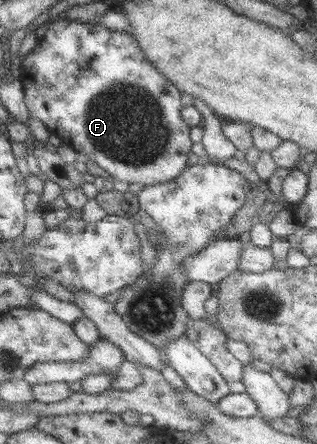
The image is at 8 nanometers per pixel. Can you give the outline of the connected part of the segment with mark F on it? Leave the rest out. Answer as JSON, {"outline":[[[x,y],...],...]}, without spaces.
{"outline":[[[60,16],[48,22],[45,36],[37,43],[34,50],[26,55],[21,62],[26,88],[26,103],[29,107],[31,117],[41,121],[45,127],[54,135],[58,136],[62,143],[74,147],[78,152],[87,154],[92,162],[96,162],[100,168],[109,173],[115,180],[127,184],[143,184],[144,187],[164,184],[178,179],[178,176],[185,172],[189,167],[188,159],[192,152],[191,127],[184,121],[182,110],[185,106],[184,98],[180,88],[170,82],[144,54],[140,48],[140,41],[136,40],[130,33],[119,30],[112,30],[100,23],[83,23],[82,21],[73,21],[68,16]]]}

